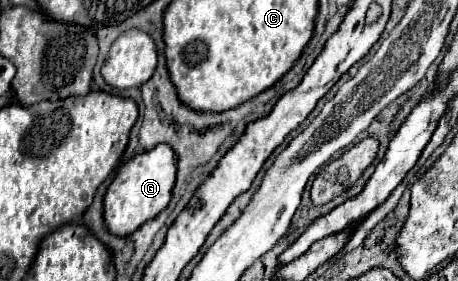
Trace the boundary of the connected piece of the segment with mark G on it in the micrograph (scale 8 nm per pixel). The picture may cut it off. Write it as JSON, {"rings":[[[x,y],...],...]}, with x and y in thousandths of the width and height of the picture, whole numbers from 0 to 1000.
{"rings":[[[347,512],[343,527],[308,541],[286,569],[269,577],[247,648],[238,655],[225,712],[229,733],[225,776],[238,826],[251,840],[290,833],[303,804],[312,804],[321,783],[334,783],[352,747],[360,747],[373,712],[373,676],[382,662],[382,619],[386,619],[386,562],[378,527],[369,527],[365,512]]]}

